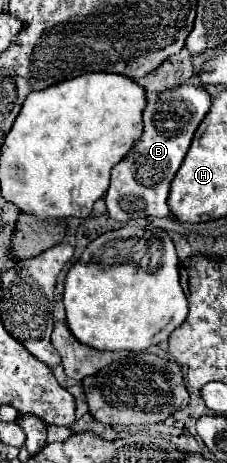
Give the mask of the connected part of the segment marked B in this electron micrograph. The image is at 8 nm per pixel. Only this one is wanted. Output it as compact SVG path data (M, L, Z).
M179 86L165 90L159 96L159 102L149 102L143 110L143 134L133 144L129 154L111 170L111 186L105 194L107 212L117 222L127 222L133 218L151 218L169 214L169 186L179 170L191 138L207 114L211 98L203 88Z

